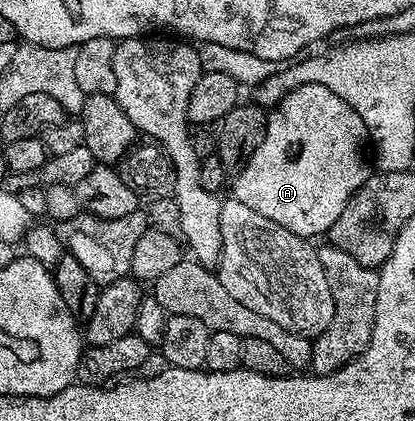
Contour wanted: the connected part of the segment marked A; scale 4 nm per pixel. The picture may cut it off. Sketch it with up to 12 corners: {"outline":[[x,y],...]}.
{"outline":[[323,84],[269,113],[232,196],[315,238],[366,181],[366,127]]}

